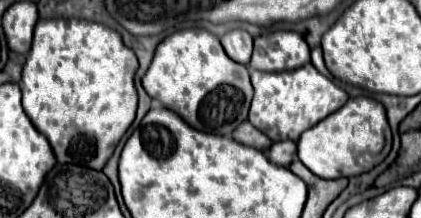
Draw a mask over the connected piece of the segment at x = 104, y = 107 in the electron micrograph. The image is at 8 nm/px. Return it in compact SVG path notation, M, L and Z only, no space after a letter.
M50 19L38 21L34 29L32 49L22 68L22 107L34 127L46 135L52 145L58 163L86 165L92 169L102 169L112 157L118 141L128 131L136 117L138 95L134 87L134 75L138 69L138 59L132 49L122 43L122 37L100 23L80 21L80 19Z

